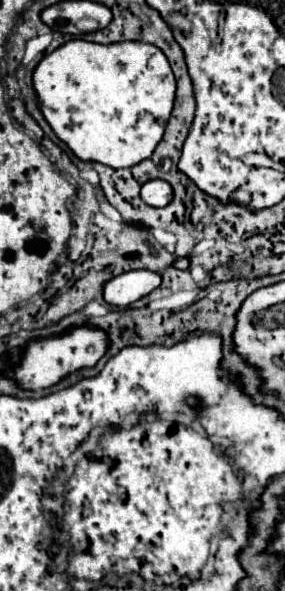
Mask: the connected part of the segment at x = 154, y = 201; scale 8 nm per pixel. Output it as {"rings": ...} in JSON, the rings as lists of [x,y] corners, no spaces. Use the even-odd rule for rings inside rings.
{"rings":[[[152,179],[142,185],[142,199],[152,207],[164,207],[172,201],[172,187],[162,179]]]}

